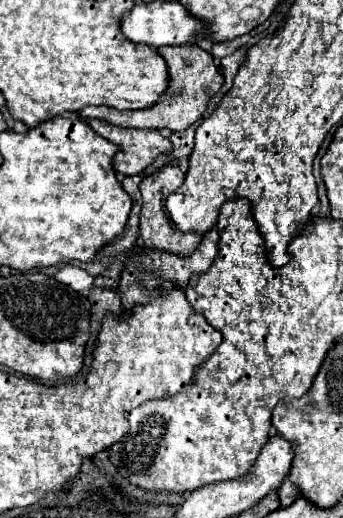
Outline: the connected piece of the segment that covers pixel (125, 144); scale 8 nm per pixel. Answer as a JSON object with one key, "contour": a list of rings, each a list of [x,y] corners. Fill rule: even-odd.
{"contour":[[[90,119],[88,125],[120,147],[114,155],[114,169],[124,175],[140,175],[162,153],[172,153],[174,149],[170,139],[154,129],[126,129],[100,119]]]}

